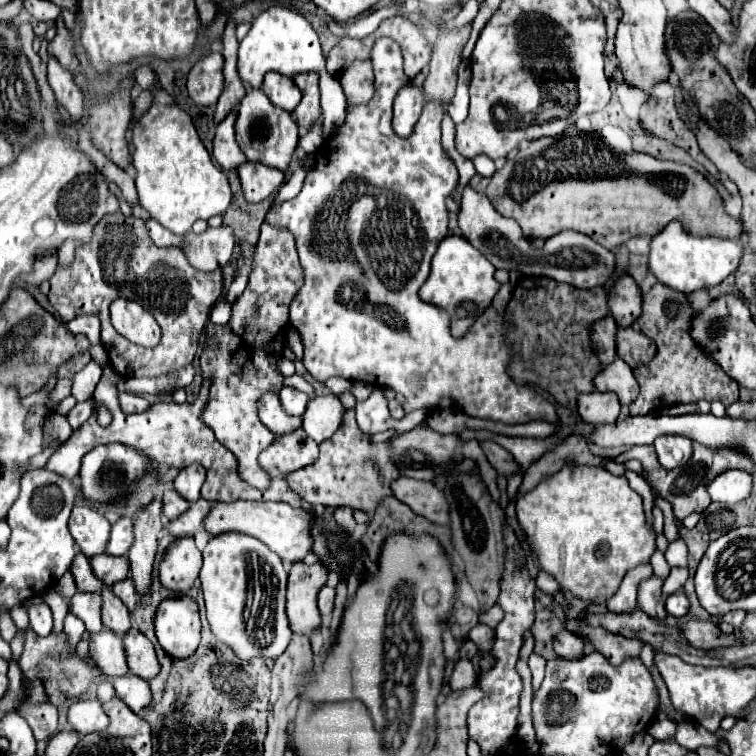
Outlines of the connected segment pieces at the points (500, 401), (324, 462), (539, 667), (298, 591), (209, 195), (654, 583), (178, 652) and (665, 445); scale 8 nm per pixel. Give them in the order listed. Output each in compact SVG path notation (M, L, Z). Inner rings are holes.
M376 38L374 46L372 46L372 52L370 52L370 58L375 77L374 98L368 104L348 106L344 124L338 126L336 134L330 136L326 140L326 144L322 146L322 150L316 152L314 166L308 170L308 176L304 180L304 186L302 186L300 194L296 198L292 198L292 200L286 200L286 202L278 204L278 206L272 206L268 210L268 214L266 214L266 222L270 226L288 228L294 234L296 248L298 248L298 254L300 254L300 262L302 262L302 268L304 268L304 286L298 292L298 296L294 298L292 308L290 308L290 324L300 332L300 338L302 338L302 344L304 344L304 358L302 358L304 368L318 382L326 382L330 376L340 376L340 378L346 378L346 380L358 380L358 382L366 382L366 384L372 384L372 380L374 380L376 386L386 386L386 388L392 388L392 390L404 394L404 398L408 400L406 402L406 410L408 412L418 410L418 408L424 408L424 410L430 410L430 412L432 410L440 410L440 408L454 408L454 410L466 412L468 416L474 416L474 418L496 420L496 422L504 422L504 424L526 424L526 422L532 422L532 420L546 420L546 422L550 422L554 426L560 426L556 410L546 398L536 394L526 384L516 384L506 374L506 362L510 360L510 350L506 350L506 344L502 342L502 316L498 316L492 306L470 326L470 330L466 332L464 338L456 340L450 334L450 328L448 328L450 326L450 316L446 314L446 310L436 308L434 304L424 304L418 298L418 290L420 290L420 286L426 282L426 278L430 274L430 260L432 260L440 240L448 234L448 230L446 230L446 226L448 226L448 210L446 210L446 202L444 200L446 200L446 196L450 196L450 192L452 192L452 188L454 188L454 184L458 180L458 170L446 158L446 154L442 150L440 122L442 122L444 110L442 110L440 102L426 102L426 106L422 110L422 116L416 122L416 126L414 126L414 130L412 130L412 134L408 138L400 138L394 132L394 128L392 128L392 102L396 98L396 92L400 90L400 86L410 82L414 86L421 87L427 77L426 73L421 72L413 80L406 78L400 46L392 38ZM338 210L344 210L346 220L338 218Z
M346 410L342 426L336 434L320 444L320 456L314 464L304 466L286 474L288 488L294 490L304 502L312 504L316 510L322 508L340 508L348 506L352 510L364 510L372 514L378 502L390 496L390 482L400 474L396 466L390 462L390 448L386 442L370 444L370 436L362 434L356 424L354 410Z
M530 654L528 664L530 664L530 670L532 670L532 686L534 686L534 690L538 690L538 686L542 684L542 678L544 678L546 660L540 654Z
M304 560L292 564L286 602L286 614L290 618L292 632L310 636L312 630L320 626L316 596L318 590L326 584L326 576L328 570L320 560L316 560L314 564L306 564Z
M154 74L154 86L152 82L146 82L142 86L143 90L153 90L155 92L154 102L150 106L148 112L144 112L134 124L132 124L132 146L134 146L134 152L132 152L132 166L136 168L136 190L138 190L138 196L140 196L140 204L150 212L150 216L154 220L158 220L164 228L168 228L170 232L182 236L186 234L192 224L198 220L198 218L204 218L208 220L210 216L216 216L216 214L224 214L226 208L230 206L230 198L232 198L232 192L230 192L230 184L228 184L228 178L222 170L218 170L212 162L210 162L210 154L208 150L204 148L194 124L192 124L192 118L188 112L180 110L174 102L174 98L170 94L166 94L165 90L156 91L156 79Z
M658 576L644 580L638 590L638 608L644 610L650 618L664 622L668 618L668 612L664 608L664 598L660 588L662 588L662 580Z
M190 596L166 598L156 610L156 638L172 658L188 658L200 644L198 604Z
M660 436L654 440L654 448L658 462L668 470L686 464L692 456L692 442L682 436Z

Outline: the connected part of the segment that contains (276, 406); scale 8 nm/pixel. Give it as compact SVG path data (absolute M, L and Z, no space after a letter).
M264 394L258 402L258 416L262 420L262 424L276 436L282 434L290 434L294 430L298 430L302 426L302 420L296 416L288 416L282 406L280 406L280 398L276 394Z

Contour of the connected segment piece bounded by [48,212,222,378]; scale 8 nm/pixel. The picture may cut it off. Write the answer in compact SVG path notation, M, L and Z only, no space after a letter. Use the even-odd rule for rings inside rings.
M114 212L104 216L92 232L90 244L76 248L72 264L56 268L50 276L48 300L64 322L78 314L96 314L102 324L102 344L108 352L108 364L120 376L166 376L188 366L198 350L198 340L212 304L222 294L222 272L194 270L180 248L158 248L146 230L144 220ZM114 298L134 298L156 318L162 328L162 340L156 348L142 348L122 338L110 322L108 306Z

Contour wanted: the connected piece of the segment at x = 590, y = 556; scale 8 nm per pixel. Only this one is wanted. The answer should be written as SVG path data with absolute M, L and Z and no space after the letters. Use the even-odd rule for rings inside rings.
M562 468L548 480L542 480L532 492L518 498L516 516L528 536L532 552L536 554L538 566L556 578L562 592L570 592L572 596L590 600L592 604L604 606L606 600L616 594L624 574L630 568L650 562L650 556L656 552L656 532L646 522L642 498L628 486L624 476L614 476L604 468Z

